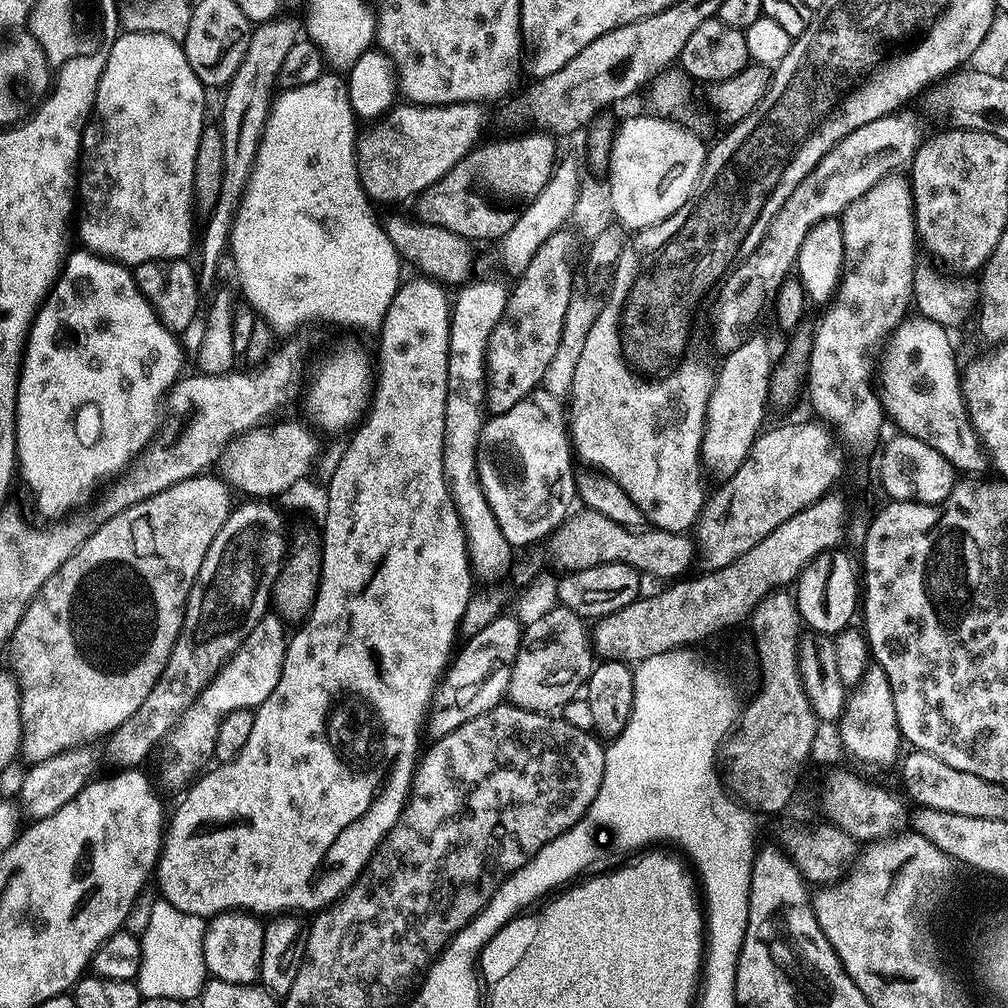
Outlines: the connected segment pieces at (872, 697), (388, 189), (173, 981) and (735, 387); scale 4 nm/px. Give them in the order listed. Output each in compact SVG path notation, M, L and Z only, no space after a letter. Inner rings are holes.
M869 663L862 678L847 693L844 702L844 714L838 721L842 734L844 751L849 757L861 760L864 764L892 764L901 755L902 737L896 725L894 698L890 690L890 682L886 678L886 670L878 663Z
M397 103L368 128L359 133L356 142L356 169L360 175L360 185L369 200L384 204L392 204L395 200L411 201L434 182L438 182L458 161L463 160L477 145L478 131L484 122L483 107L480 104L414 104Z
M163 898L158 900L140 936L142 959L136 981L141 997L164 997L183 1002L199 997L208 976L204 956L205 927L203 917L186 914Z
M753 335L723 357L724 365L715 373L712 393L708 399L708 409L704 415L704 437L700 443L700 458L705 469L708 468L719 478L727 478L742 466L742 462L752 449L752 444L765 427L764 411L769 411L768 391L770 390L774 355L762 337Z

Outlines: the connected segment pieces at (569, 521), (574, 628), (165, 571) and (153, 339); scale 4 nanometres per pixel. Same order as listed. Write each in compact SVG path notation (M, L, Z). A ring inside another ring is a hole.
M591 510L580 511L582 512L573 511L547 537L548 560L557 568L557 573L567 574L599 564L617 563L629 564L642 574L648 575L649 572L650 575L661 576L664 582L668 582L681 577L691 560L694 560L694 544L685 533L663 532L661 528L651 526L633 530L611 520L606 514Z
M557 606L538 618L538 622L530 622L523 629L518 658L512 667L506 693L515 708L556 714L566 702L578 696L587 685L594 667L594 653L584 624L585 621L578 614L569 608Z
M201 474L191 480L180 481L160 493L154 493L138 501L137 504L130 505L121 512L116 512L112 518L98 526L77 546L66 562L63 562L27 604L10 641L10 653L12 652L10 671L20 690L20 748L18 752L21 757L25 756L28 759L29 765L42 762L46 758L54 758L74 747L87 745L89 743L87 740L92 740L95 736L107 737L108 733L122 726L122 722L126 722L126 718L130 718L134 710L142 706L142 702L146 702L146 694L150 694L150 690L158 682L174 650L174 642L180 636L180 628L184 625L184 608L188 604L192 584L198 578L198 570L202 570L206 550L210 550L210 542L214 542L218 530L222 530L222 526L228 520L230 503L228 504L227 498L224 497L225 481L215 475L214 477L208 475Z
M87 250L73 251L68 259L64 261L64 267L60 270L60 277L56 279L56 283L52 285L52 291L45 298L44 303L40 305L40 311L37 312L35 320L32 322L32 328L28 331L28 338L24 345L22 353L22 367L20 369L20 385L16 391L16 459L18 461L19 475L24 475L24 480L29 484L31 493L38 492L40 500L44 500L44 504L68 504L68 500L76 500L76 496L80 496L80 492L84 492L84 488L88 488L88 484L98 484L96 480L90 480L88 472L86 472L86 482L84 482L84 468L78 460L74 460L74 464L70 466L66 456L66 448L64 444L58 442L66 442L66 440L74 440L70 434L70 416L68 414L84 414L82 408L88 408L92 400L98 398L98 394L108 388L114 388L116 394L120 394L120 358L130 358L136 354L144 354L144 356L172 356L174 362L186 362L185 353L180 349L180 344L175 335L169 332L168 328L156 317L148 300L141 295L136 288L136 277L123 264L117 264L114 260L106 260L102 256L96 255L94 252Z

